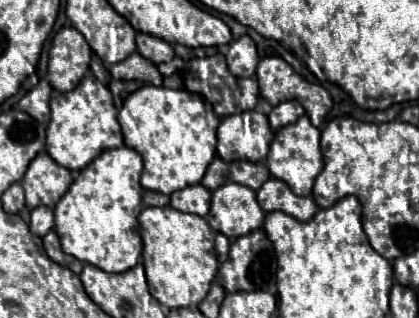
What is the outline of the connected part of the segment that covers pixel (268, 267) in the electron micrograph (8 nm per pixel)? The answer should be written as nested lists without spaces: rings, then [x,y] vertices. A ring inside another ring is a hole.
[[[255,230],[255,232],[247,234],[247,236],[237,238],[231,244],[229,262],[223,262],[219,266],[219,284],[227,292],[235,292],[235,290],[267,290],[271,294],[277,294],[277,288],[275,288],[277,258],[275,258],[273,252],[275,252],[273,244],[265,236],[263,230]]]

